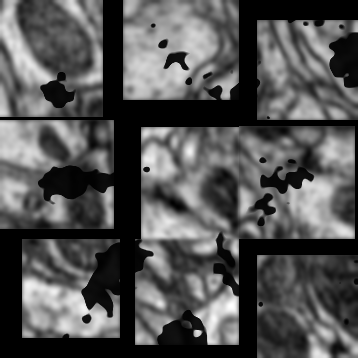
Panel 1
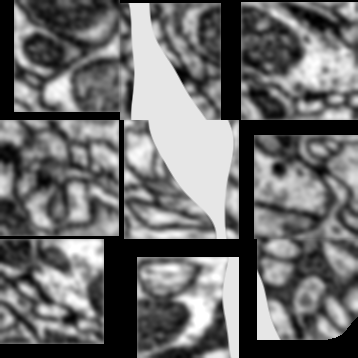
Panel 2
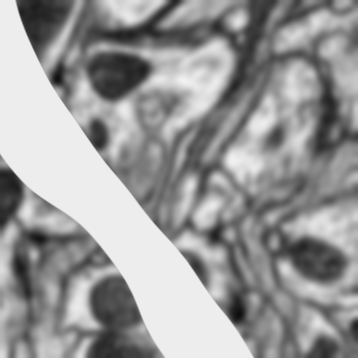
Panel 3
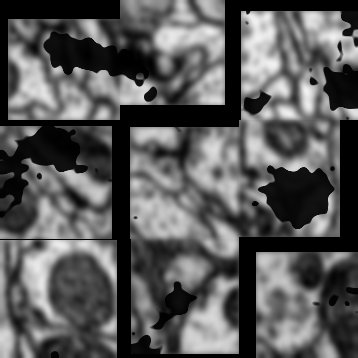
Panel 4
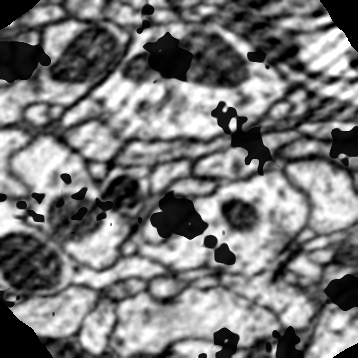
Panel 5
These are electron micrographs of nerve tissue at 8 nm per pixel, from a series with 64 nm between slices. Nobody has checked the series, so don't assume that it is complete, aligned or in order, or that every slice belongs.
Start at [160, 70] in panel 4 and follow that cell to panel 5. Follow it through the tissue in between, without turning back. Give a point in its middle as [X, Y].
[321, 241]

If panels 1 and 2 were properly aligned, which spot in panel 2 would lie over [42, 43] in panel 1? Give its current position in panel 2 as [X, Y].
[116, 72]

